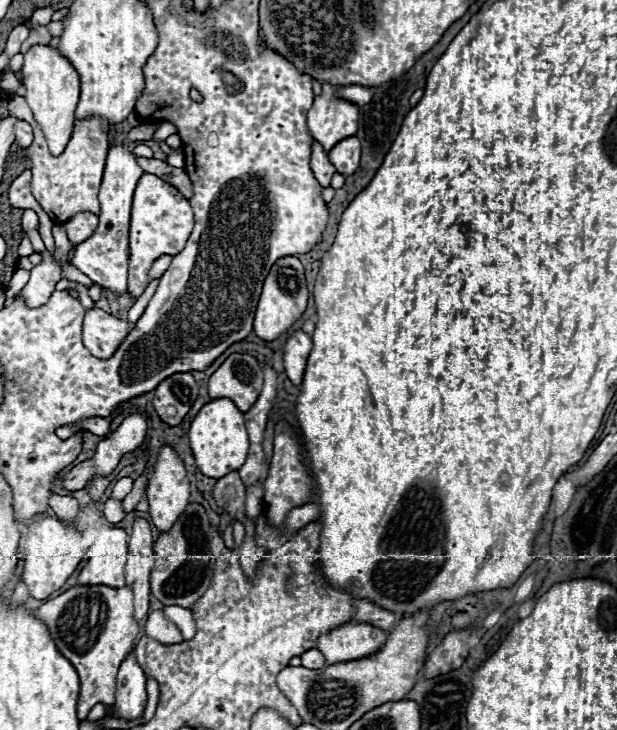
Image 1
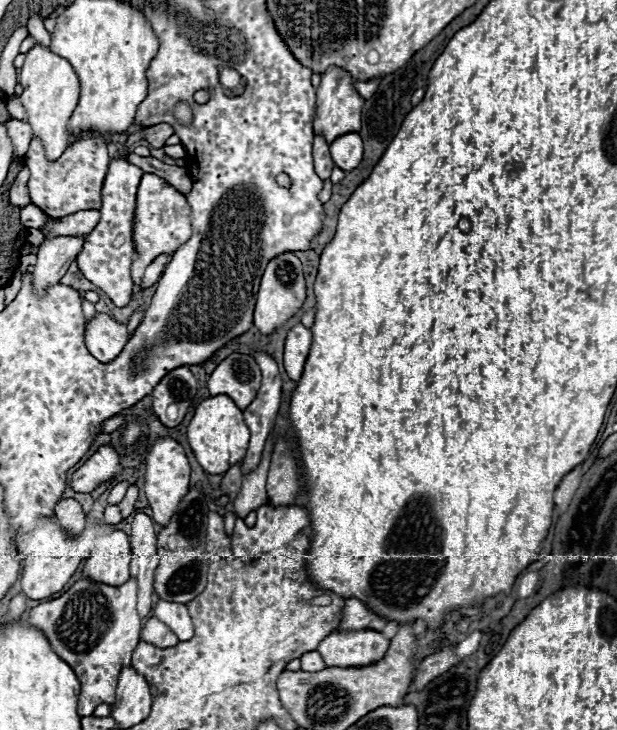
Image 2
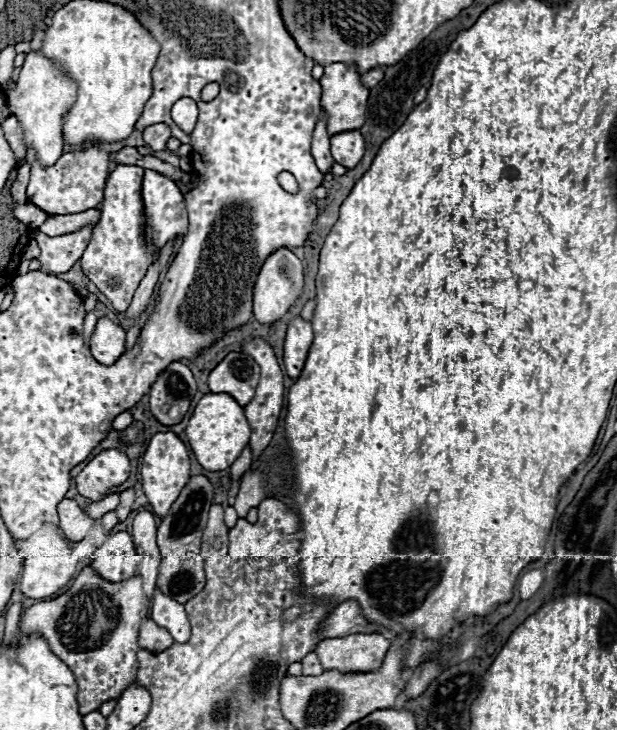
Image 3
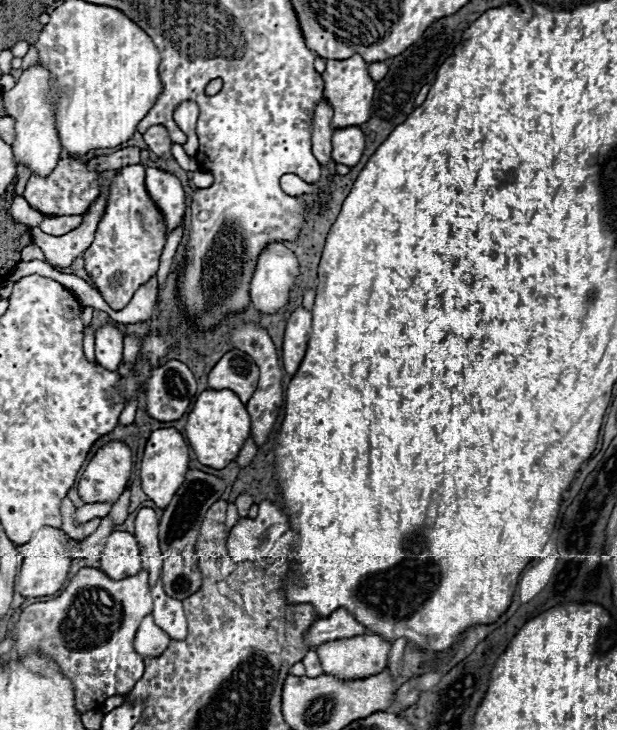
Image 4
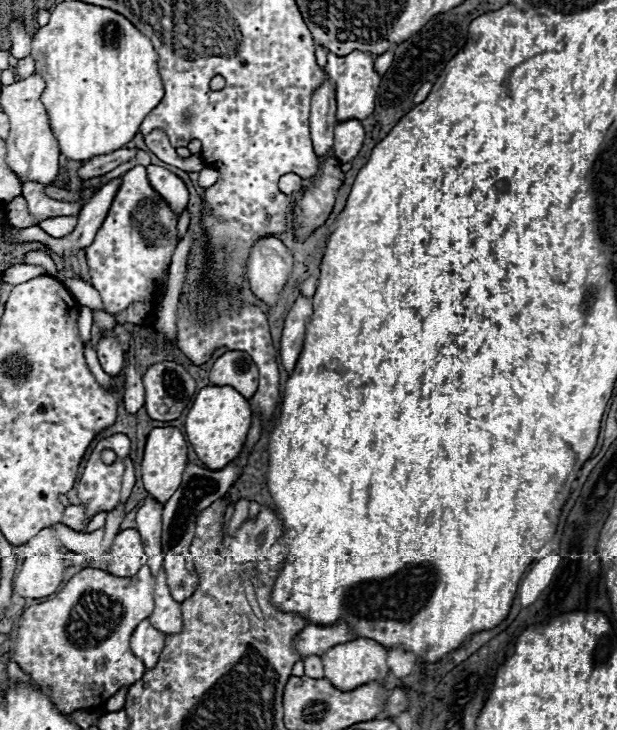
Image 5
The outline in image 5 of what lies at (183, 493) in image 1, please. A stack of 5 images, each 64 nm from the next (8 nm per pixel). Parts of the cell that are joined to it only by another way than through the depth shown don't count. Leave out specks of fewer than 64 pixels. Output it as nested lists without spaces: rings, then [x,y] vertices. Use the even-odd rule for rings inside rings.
[[[154,428],[148,434],[146,440],[146,450],[144,450],[144,458],[142,458],[142,482],[144,488],[148,490],[150,496],[154,496],[160,502],[166,502],[180,486],[182,482],[182,472],[186,468],[186,440],[182,436],[182,432],[178,428]]]

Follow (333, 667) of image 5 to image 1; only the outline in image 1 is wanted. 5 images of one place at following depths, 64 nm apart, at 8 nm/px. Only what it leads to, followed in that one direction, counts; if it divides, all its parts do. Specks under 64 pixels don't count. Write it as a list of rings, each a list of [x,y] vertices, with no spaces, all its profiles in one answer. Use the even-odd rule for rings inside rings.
[[[342,624],[320,636],[316,648],[324,654],[328,664],[360,660],[376,654],[386,644],[386,632],[372,624]]]

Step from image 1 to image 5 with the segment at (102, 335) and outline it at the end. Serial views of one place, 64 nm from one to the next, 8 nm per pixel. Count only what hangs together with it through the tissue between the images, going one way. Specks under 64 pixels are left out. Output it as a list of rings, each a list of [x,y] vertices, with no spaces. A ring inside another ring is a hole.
[[[104,334],[98,344],[98,358],[106,374],[118,376],[124,366],[124,350],[112,334]]]

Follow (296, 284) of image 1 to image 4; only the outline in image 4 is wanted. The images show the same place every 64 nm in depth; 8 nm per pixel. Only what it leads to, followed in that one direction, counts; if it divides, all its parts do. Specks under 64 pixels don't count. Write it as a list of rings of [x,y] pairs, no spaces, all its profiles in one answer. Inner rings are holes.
[[[282,242],[266,244],[250,282],[250,298],[258,312],[272,314],[280,310],[288,302],[298,274],[298,260]]]

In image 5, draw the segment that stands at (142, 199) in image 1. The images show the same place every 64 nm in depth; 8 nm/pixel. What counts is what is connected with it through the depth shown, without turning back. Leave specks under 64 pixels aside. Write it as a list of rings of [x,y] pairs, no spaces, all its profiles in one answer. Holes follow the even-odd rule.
[[[150,164],[148,166],[148,180],[150,180],[152,188],[174,208],[176,214],[180,214],[186,208],[188,188],[176,174],[172,174],[166,168]]]

